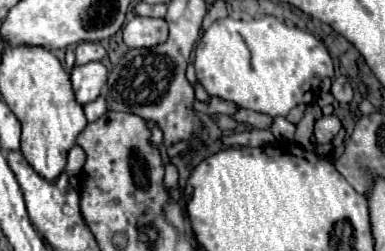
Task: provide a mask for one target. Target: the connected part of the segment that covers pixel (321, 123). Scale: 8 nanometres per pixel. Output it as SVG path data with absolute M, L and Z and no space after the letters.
M328 115L328 117L320 117L314 125L314 137L318 143L330 143L338 131L340 131L342 123L336 115Z

